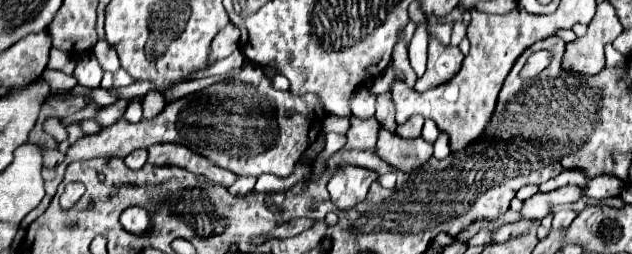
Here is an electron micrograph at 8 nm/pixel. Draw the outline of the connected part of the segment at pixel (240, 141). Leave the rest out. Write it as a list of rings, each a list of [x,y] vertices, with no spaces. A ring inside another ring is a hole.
[[[247,63],[239,73],[223,79],[221,83],[215,83],[175,103],[169,103],[165,111],[151,121],[143,119],[141,123],[133,125],[127,123],[125,119],[119,119],[115,125],[105,127],[95,135],[81,137],[77,143],[69,147],[67,157],[61,165],[53,169],[43,167],[47,193],[41,199],[39,207],[33,209],[21,221],[21,227],[27,229],[49,207],[71,161],[85,161],[95,157],[125,159],[135,149],[147,149],[157,143],[179,143],[193,149],[199,155],[205,155],[215,165],[233,171],[237,175],[259,177],[261,173],[271,173],[277,177],[289,177],[301,153],[311,145],[311,141],[317,139],[321,123],[323,123],[323,107],[313,93],[305,97],[293,97],[291,93],[275,91],[269,79],[261,73],[261,67]],[[261,99],[275,99],[273,115],[261,111]]]

